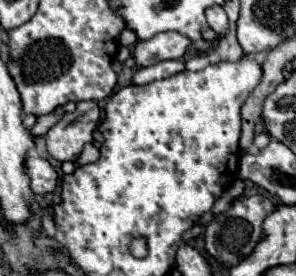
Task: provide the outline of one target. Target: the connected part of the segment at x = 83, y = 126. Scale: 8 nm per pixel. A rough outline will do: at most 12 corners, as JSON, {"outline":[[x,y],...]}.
{"outline":[[85,101],[67,125],[57,123],[45,135],[57,161],[77,159],[93,141],[101,119],[99,105]]}

